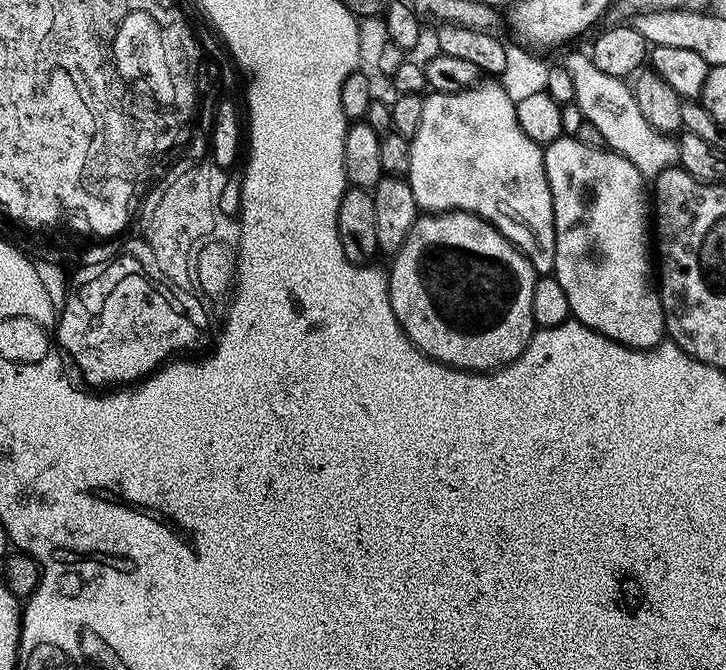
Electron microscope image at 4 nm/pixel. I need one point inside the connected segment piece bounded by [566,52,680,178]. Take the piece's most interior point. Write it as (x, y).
(607, 102)

